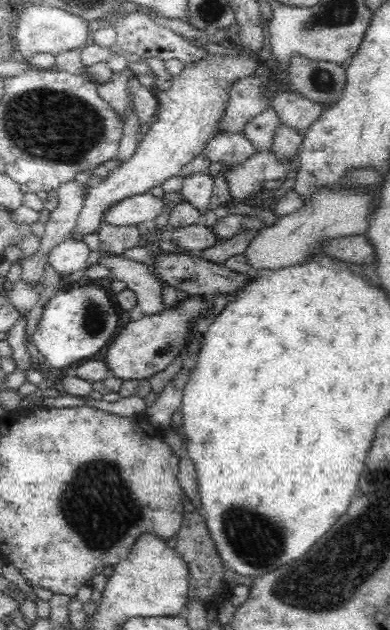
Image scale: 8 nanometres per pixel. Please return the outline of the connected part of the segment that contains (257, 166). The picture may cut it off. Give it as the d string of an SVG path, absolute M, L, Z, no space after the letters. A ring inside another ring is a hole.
M274 151L256 152L241 165L224 171L224 179L232 201L240 203L250 202L251 196L262 190L266 181L286 178L290 171L294 171L296 156L286 162L278 162Z

